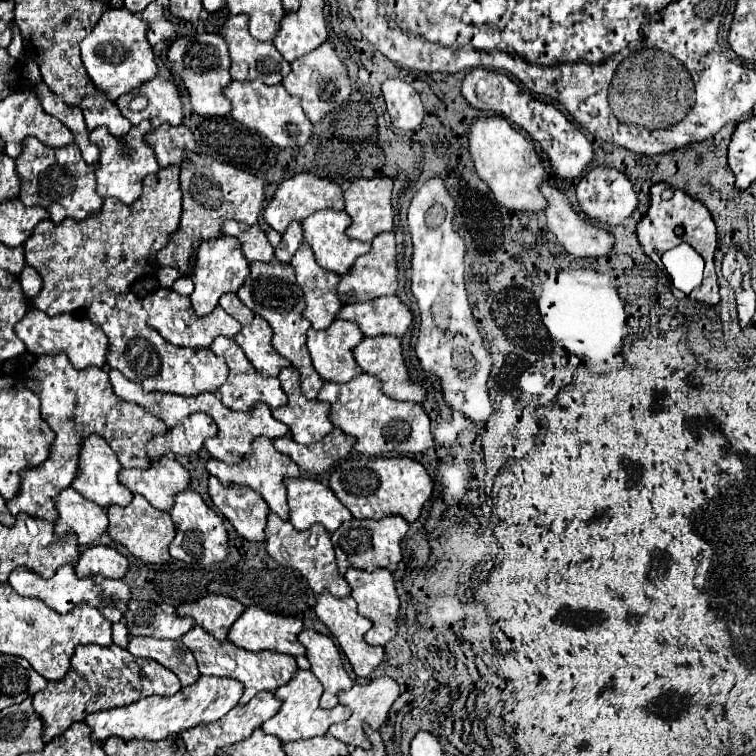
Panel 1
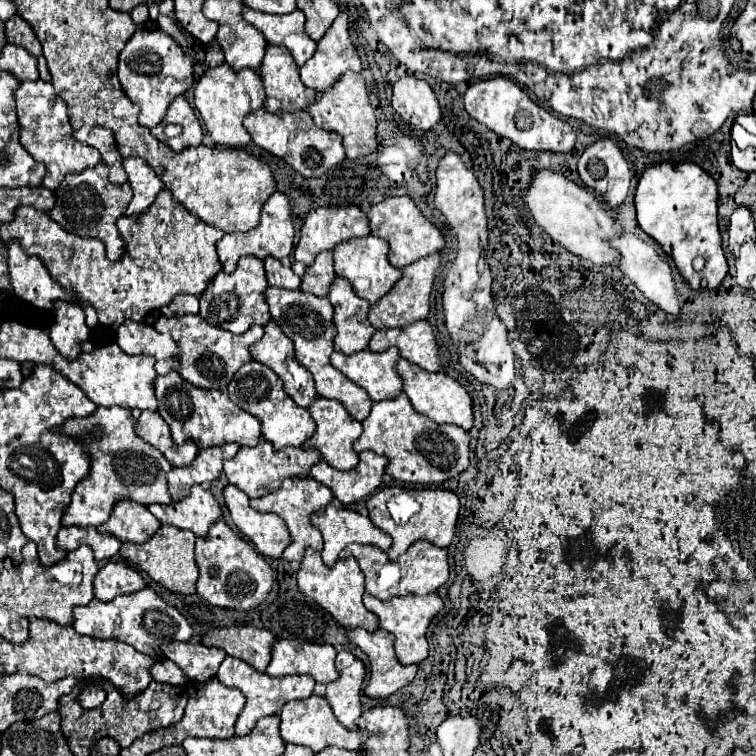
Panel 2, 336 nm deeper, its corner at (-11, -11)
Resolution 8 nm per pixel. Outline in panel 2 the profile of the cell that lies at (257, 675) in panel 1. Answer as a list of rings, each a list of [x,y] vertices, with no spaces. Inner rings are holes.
[[[226,657],[216,673],[216,679],[226,685],[240,689],[246,695],[246,705],[236,721],[236,735],[248,735],[256,721],[264,715],[276,715],[280,709],[292,699],[306,699],[314,691],[314,679],[310,675],[288,675],[288,677],[270,677],[266,673],[258,673],[254,667],[236,657]]]

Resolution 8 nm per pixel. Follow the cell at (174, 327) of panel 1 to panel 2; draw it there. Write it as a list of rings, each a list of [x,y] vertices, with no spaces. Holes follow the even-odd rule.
[[[184,315],[184,317],[160,317],[156,321],[156,331],[170,333],[174,341],[178,343],[180,355],[177,359],[161,360],[155,363],[157,375],[165,375],[168,371],[179,372],[188,383],[202,387],[202,389],[226,389],[232,375],[248,361],[252,361],[252,355],[248,347],[256,343],[264,331],[260,325],[252,325],[244,335],[232,335],[230,331],[212,327],[210,323],[204,323],[198,315]]]

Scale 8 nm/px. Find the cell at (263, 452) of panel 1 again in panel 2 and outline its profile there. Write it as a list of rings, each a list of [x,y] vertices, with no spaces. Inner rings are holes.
[[[296,475],[296,479],[292,479],[292,477],[284,479],[282,485],[276,491],[272,491],[272,493],[268,493],[264,497],[250,499],[250,507],[260,511],[260,513],[276,513],[278,517],[282,517],[282,521],[286,523],[286,527],[290,531],[290,539],[292,539],[290,545],[286,547],[286,551],[282,553],[282,557],[286,561],[302,561],[302,555],[304,555],[306,547],[322,551],[322,535],[310,523],[310,515],[314,511],[318,511],[320,507],[328,505],[332,499],[334,499],[334,495],[332,495],[332,491],[328,487],[316,483],[312,477],[298,477]]]

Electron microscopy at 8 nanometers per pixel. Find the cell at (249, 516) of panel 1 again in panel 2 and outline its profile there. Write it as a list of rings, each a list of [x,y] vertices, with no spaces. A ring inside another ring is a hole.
[[[234,485],[224,487],[224,501],[238,531],[248,537],[262,555],[282,555],[290,543],[290,533],[278,515],[254,511],[248,503],[248,495]]]

